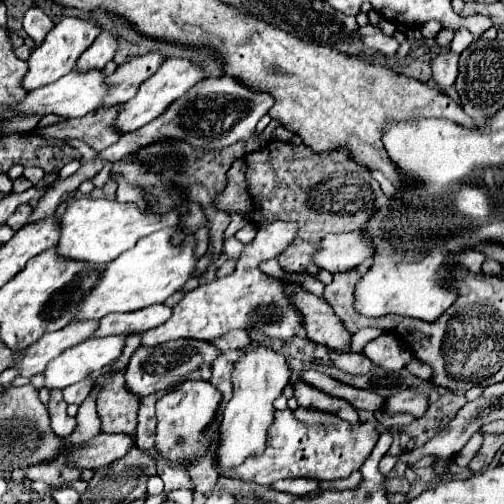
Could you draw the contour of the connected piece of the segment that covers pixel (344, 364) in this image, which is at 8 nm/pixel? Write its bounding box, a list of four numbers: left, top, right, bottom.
[330,351,372,375]

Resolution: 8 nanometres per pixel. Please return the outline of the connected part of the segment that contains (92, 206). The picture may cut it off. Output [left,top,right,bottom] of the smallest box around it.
[56,195,176,265]

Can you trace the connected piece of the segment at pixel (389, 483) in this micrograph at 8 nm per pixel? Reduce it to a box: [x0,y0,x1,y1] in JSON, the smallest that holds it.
[384,477,410,495]

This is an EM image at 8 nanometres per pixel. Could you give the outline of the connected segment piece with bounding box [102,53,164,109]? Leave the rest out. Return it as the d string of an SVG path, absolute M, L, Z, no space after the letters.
M148 53L134 57L132 61L120 65L112 75L108 75L108 85L112 85L112 93L104 97L102 107L114 107L118 103L126 103L130 97L136 95L140 81L156 73L156 69L162 65L162 55L158 53Z

